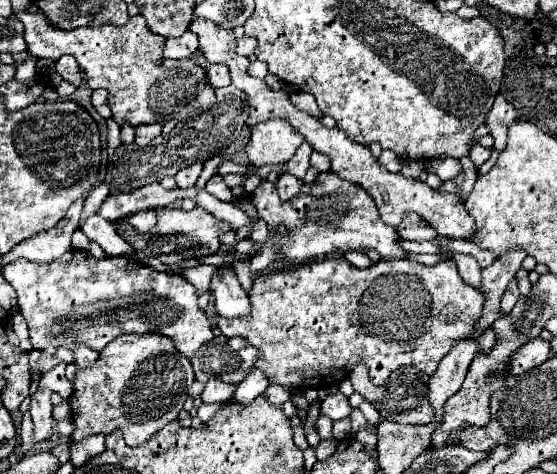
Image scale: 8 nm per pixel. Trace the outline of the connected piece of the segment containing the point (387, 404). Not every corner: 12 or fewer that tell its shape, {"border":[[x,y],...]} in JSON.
{"border":[[414,365],[384,385],[368,383],[366,367],[350,373],[356,393],[394,423],[426,425],[436,413],[430,377]]}

